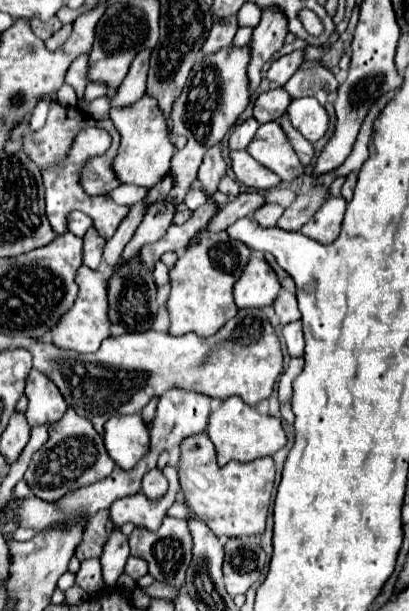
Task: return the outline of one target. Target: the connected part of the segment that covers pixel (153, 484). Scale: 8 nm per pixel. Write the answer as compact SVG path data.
M153 468L143 478L143 494L149 500L159 500L167 494L167 478L159 468Z

